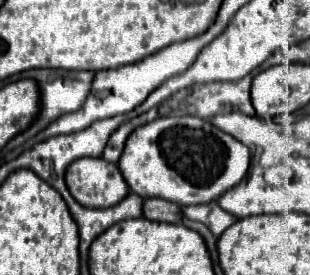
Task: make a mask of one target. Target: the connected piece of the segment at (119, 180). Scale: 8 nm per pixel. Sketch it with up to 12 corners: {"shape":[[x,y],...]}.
{"shape":[[78,158],[66,168],[70,194],[90,208],[126,198],[116,164]]}

